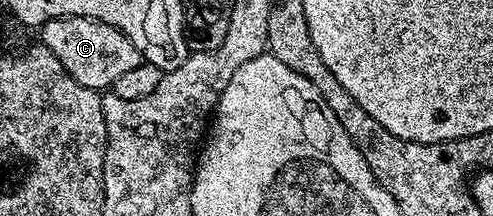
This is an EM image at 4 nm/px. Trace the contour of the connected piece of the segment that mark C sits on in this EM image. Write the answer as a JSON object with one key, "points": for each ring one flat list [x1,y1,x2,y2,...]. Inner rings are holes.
{"points":[[55,18,41,29,42,44,58,57,66,71,81,85,98,91,110,88,117,77,145,62,143,54,117,28,93,18]]}

